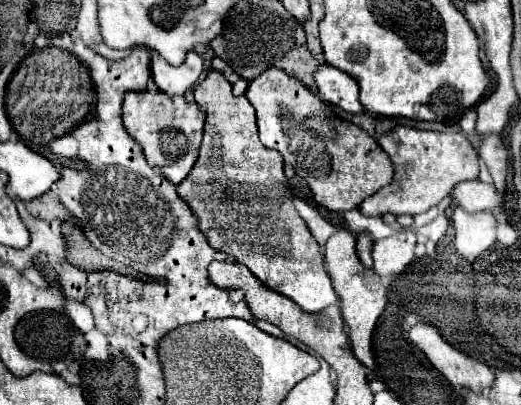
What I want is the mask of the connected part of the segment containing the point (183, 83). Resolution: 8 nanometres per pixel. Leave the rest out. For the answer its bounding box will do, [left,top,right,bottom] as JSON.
[152,51,204,95]

